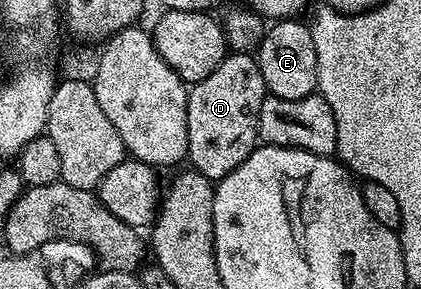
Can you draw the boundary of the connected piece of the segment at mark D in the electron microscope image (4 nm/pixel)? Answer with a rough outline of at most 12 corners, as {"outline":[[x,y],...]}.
{"outline":[[230,52],[189,89],[193,171],[223,180],[254,153],[264,74]]}

